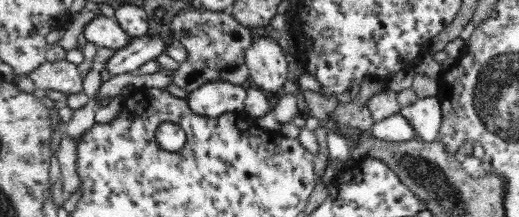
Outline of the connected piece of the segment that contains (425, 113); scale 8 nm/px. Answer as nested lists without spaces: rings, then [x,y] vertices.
[[[440,96],[418,98],[414,105],[401,106],[399,115],[410,122],[417,139],[432,142],[439,138],[443,117]]]

